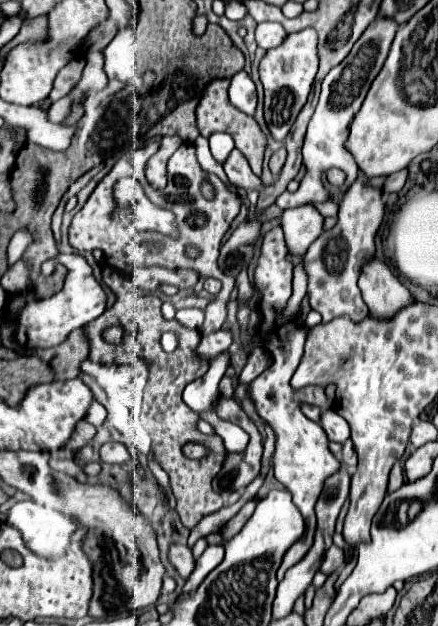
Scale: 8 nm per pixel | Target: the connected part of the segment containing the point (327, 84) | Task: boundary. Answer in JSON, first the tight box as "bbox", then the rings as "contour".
{"bbox":[276,18,398,210],"contour":[[[376,18],[362,34],[362,38],[354,44],[352,52],[348,54],[346,60],[342,60],[336,68],[332,68],[326,78],[322,80],[322,92],[320,92],[320,102],[316,106],[316,112],[308,124],[308,132],[306,132],[306,140],[304,140],[304,164],[308,168],[308,174],[304,176],[304,180],[300,182],[300,188],[294,194],[280,194],[276,198],[276,206],[286,210],[286,208],[296,208],[308,202],[324,202],[328,200],[328,192],[322,186],[322,176],[326,174],[328,168],[340,168],[342,172],[346,172],[346,186],[352,184],[352,180],[356,180],[358,168],[356,162],[352,158],[352,154],[346,150],[344,142],[350,134],[350,124],[352,118],[356,116],[356,112],[360,110],[366,92],[372,84],[372,80],[378,76],[378,72],[384,66],[384,60],[388,56],[388,50],[392,46],[394,34],[398,30],[398,22],[394,22],[392,18]]]}

